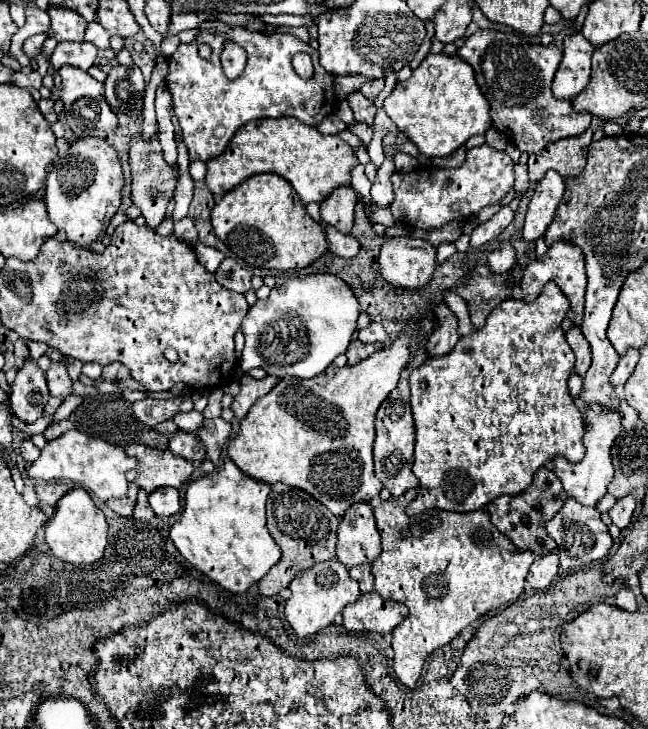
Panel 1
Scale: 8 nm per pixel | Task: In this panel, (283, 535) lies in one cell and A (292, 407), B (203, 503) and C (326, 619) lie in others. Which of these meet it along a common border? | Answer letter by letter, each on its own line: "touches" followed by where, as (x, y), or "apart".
A: touches (309, 495)
B: touches (271, 537)
C: touches (309, 568)

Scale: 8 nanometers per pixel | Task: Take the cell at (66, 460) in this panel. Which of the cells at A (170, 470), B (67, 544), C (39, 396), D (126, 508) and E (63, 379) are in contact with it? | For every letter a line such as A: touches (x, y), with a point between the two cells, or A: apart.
A: touches (134, 458)
B: touches (83, 488)
C: apart
D: touches (119, 497)
E: apart

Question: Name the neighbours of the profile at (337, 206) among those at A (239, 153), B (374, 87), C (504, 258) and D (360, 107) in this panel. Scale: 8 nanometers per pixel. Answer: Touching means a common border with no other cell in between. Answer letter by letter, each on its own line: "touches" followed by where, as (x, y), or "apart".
A: touches (333, 190)
B: apart
C: apart
D: apart

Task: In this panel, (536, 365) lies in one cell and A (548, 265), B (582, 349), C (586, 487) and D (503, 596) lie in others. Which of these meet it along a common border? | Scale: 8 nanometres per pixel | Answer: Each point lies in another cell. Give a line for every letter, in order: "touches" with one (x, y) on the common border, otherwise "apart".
A: touches (541, 292)
B: touches (571, 351)
C: touches (583, 445)
D: touches (436, 508)

